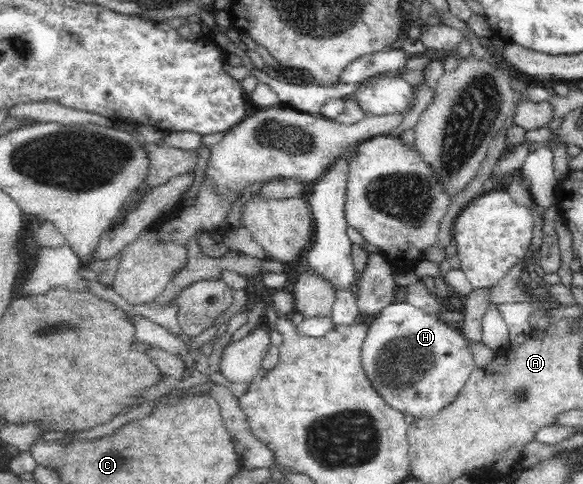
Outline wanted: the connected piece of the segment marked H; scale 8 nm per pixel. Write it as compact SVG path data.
M393 301L382 309L382 313L372 321L362 344L363 369L379 396L388 405L404 415L412 417L432 417L444 409L460 393L470 373L475 368L475 345L464 338L456 328L448 327L436 315L428 315L407 301Z

